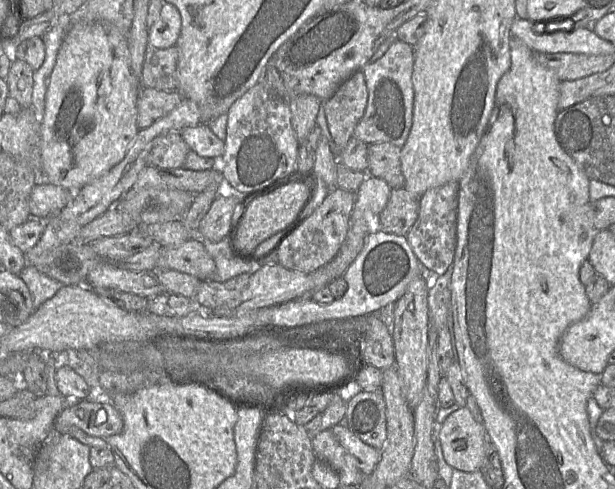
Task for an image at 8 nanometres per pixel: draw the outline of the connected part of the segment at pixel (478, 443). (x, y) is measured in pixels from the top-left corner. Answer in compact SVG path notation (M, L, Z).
M467 406L458 408L440 425L439 439L446 462L464 472L481 470L486 455L486 429L477 422Z

